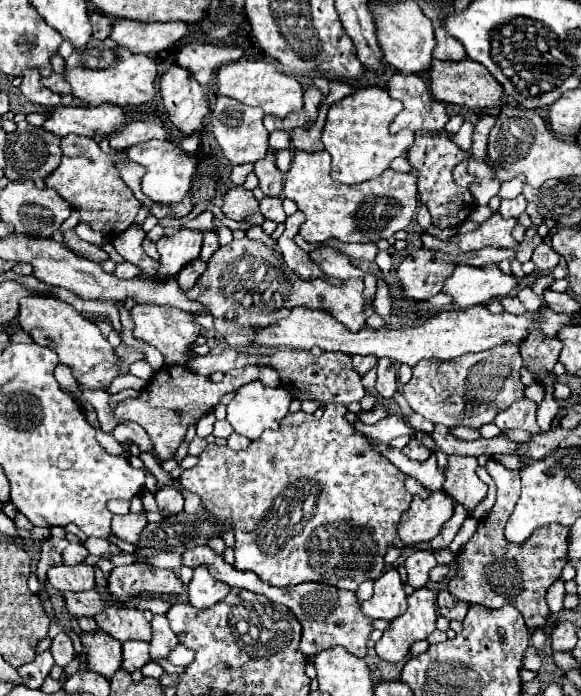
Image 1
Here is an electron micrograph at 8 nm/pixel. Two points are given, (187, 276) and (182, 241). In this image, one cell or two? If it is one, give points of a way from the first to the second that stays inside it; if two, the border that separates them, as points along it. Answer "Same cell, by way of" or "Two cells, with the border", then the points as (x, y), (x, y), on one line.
Two cells, with the border (176, 278), (176, 276), (179, 274), (179, 271), (181, 271), (183, 267), (189, 266), (189, 263), (193, 263), (194, 260), (197, 260), (199, 258)

